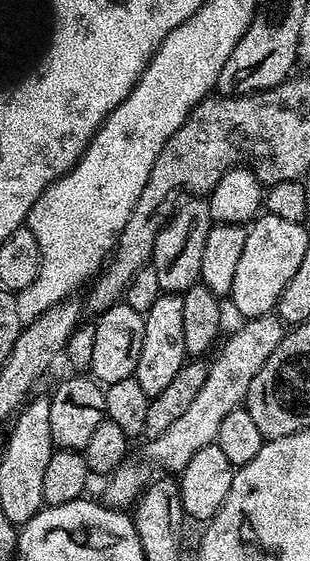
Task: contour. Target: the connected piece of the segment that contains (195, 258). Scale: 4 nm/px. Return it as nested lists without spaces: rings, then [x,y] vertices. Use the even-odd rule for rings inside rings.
[[[187,198],[180,203],[167,225],[157,234],[150,267],[157,270],[157,282],[162,293],[182,294],[192,285],[200,283],[201,258],[205,251],[205,238],[209,238],[212,223],[207,200]]]

